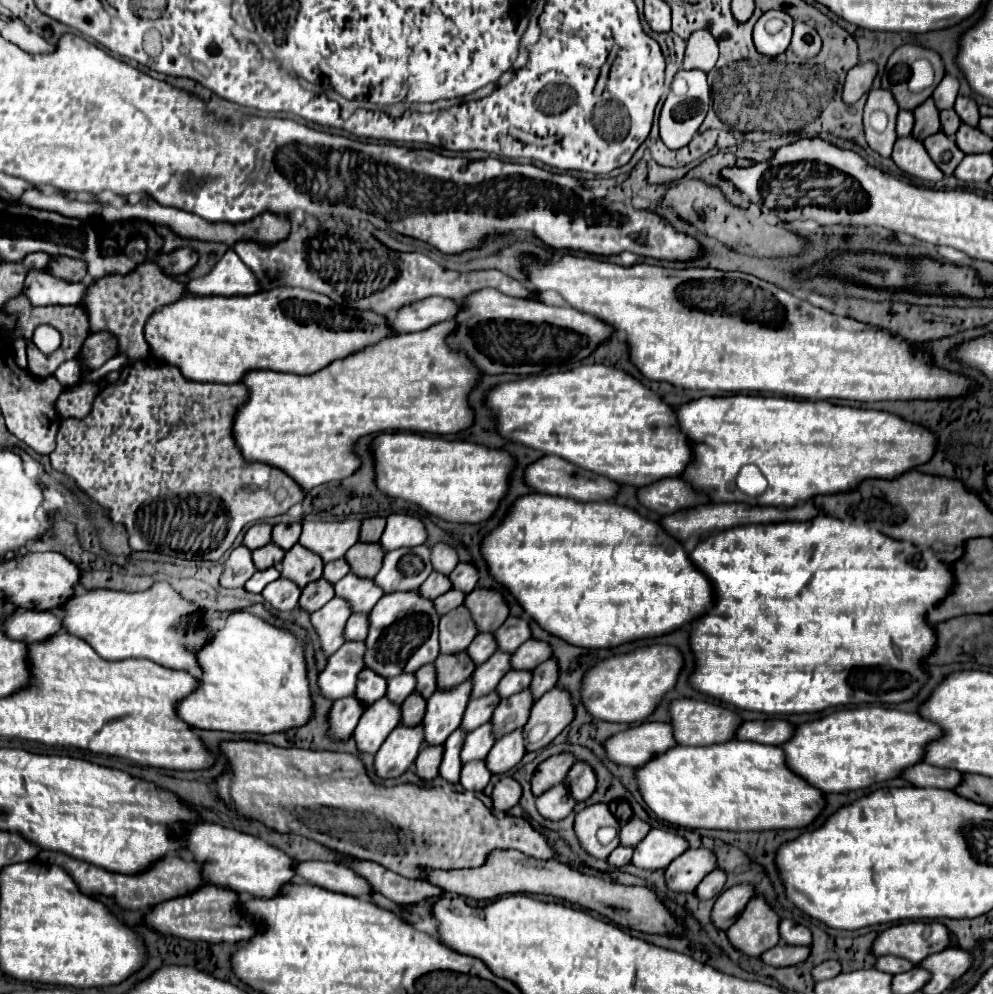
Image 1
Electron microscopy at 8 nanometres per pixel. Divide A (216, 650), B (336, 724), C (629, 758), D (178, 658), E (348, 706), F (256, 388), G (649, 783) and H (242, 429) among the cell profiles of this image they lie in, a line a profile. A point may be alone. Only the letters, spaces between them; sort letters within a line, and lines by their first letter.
A
B E
C
D
F H
G

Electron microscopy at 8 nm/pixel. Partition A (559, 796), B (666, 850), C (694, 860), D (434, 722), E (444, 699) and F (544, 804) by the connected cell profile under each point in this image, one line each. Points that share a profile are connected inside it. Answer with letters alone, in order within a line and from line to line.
A F
B
C
D E

